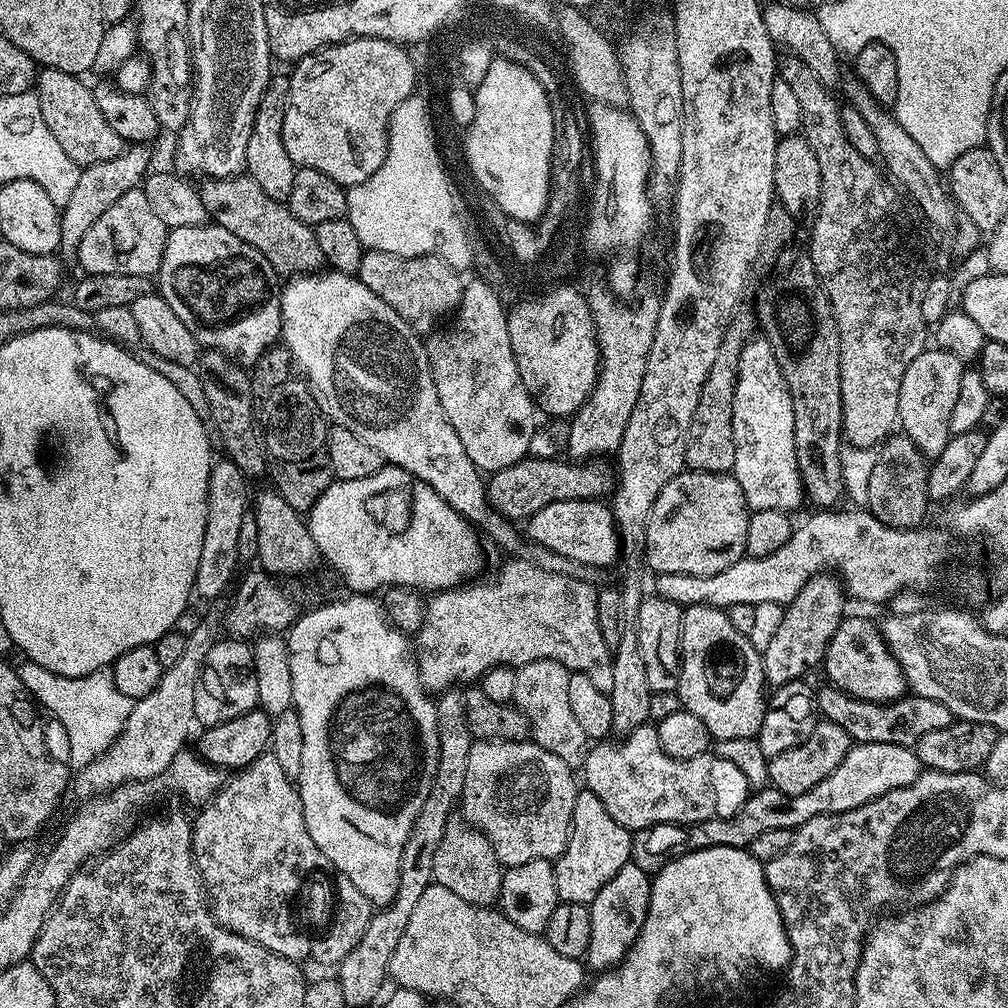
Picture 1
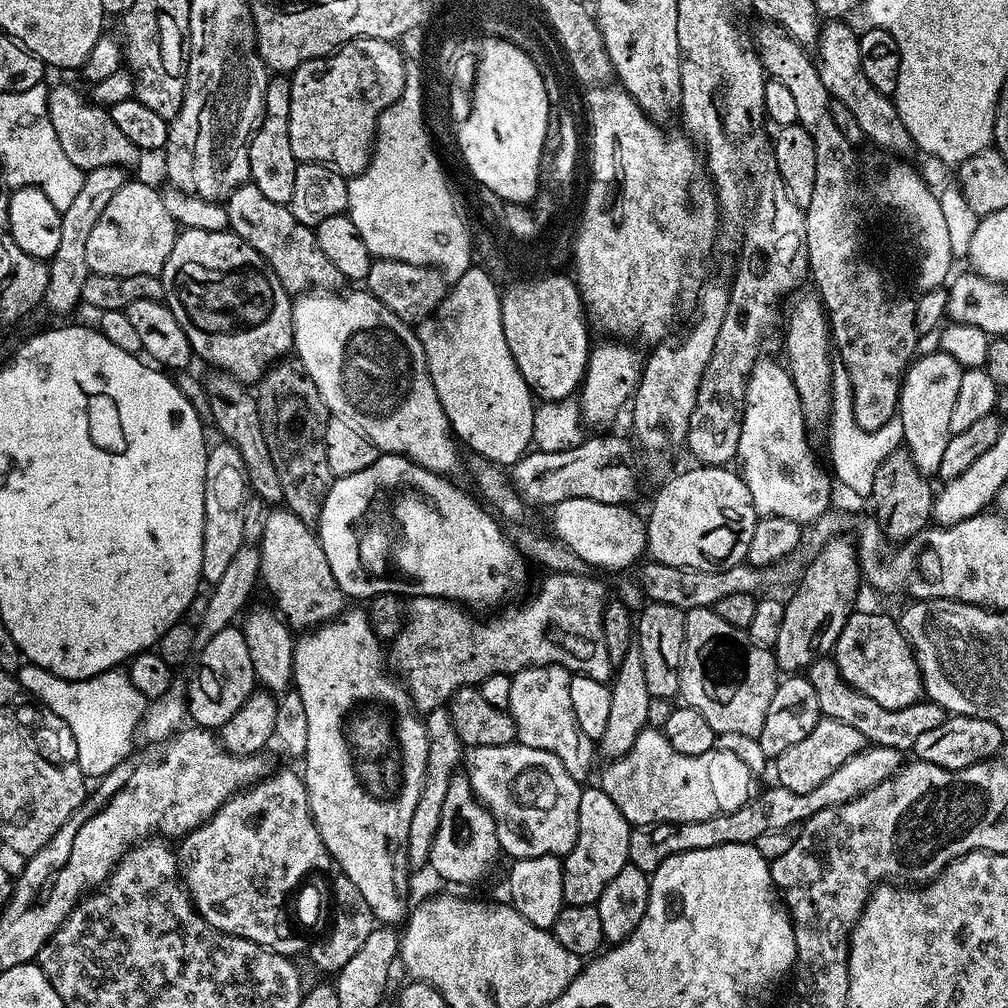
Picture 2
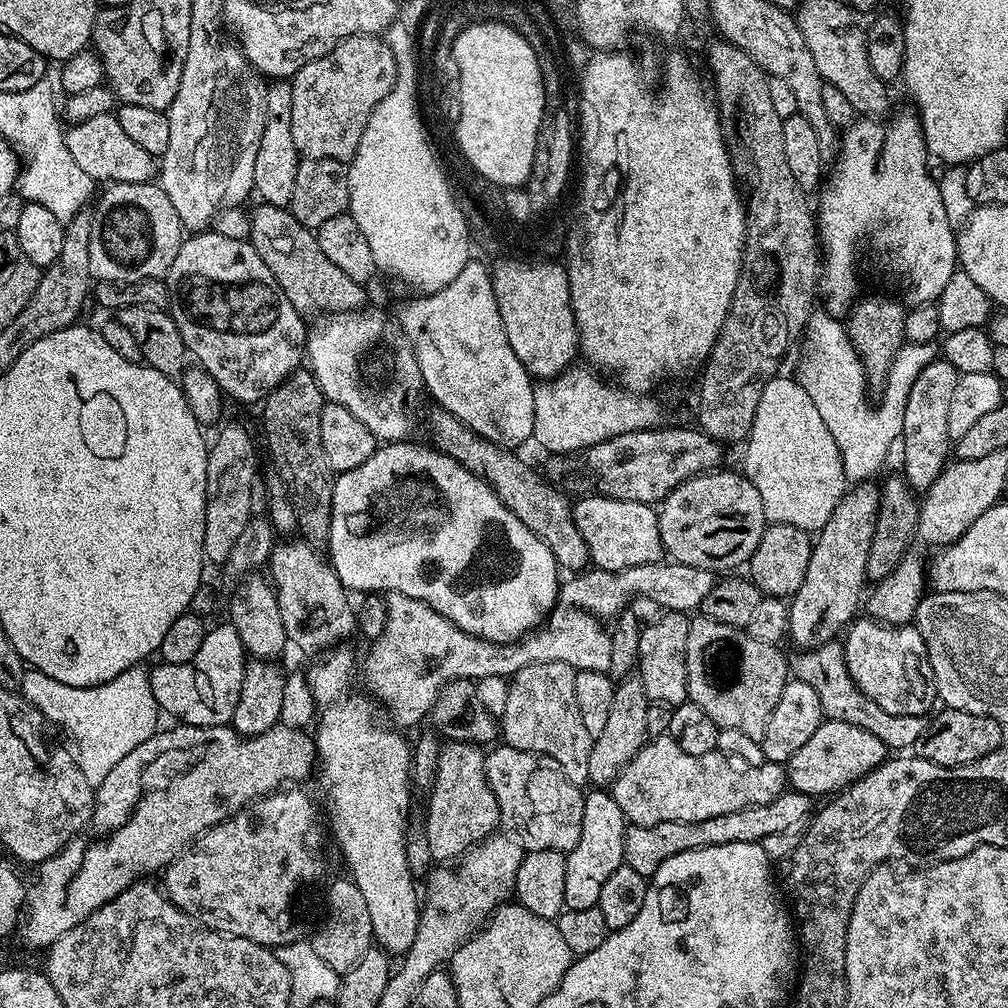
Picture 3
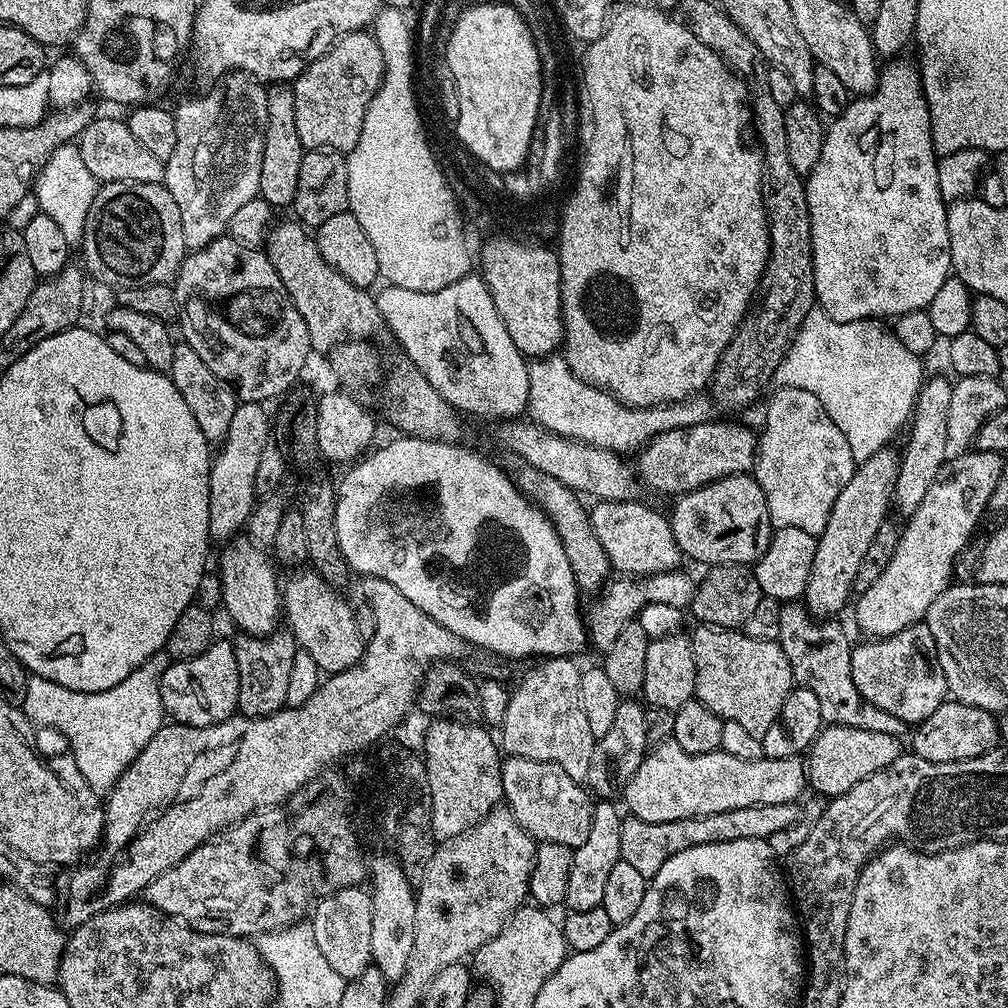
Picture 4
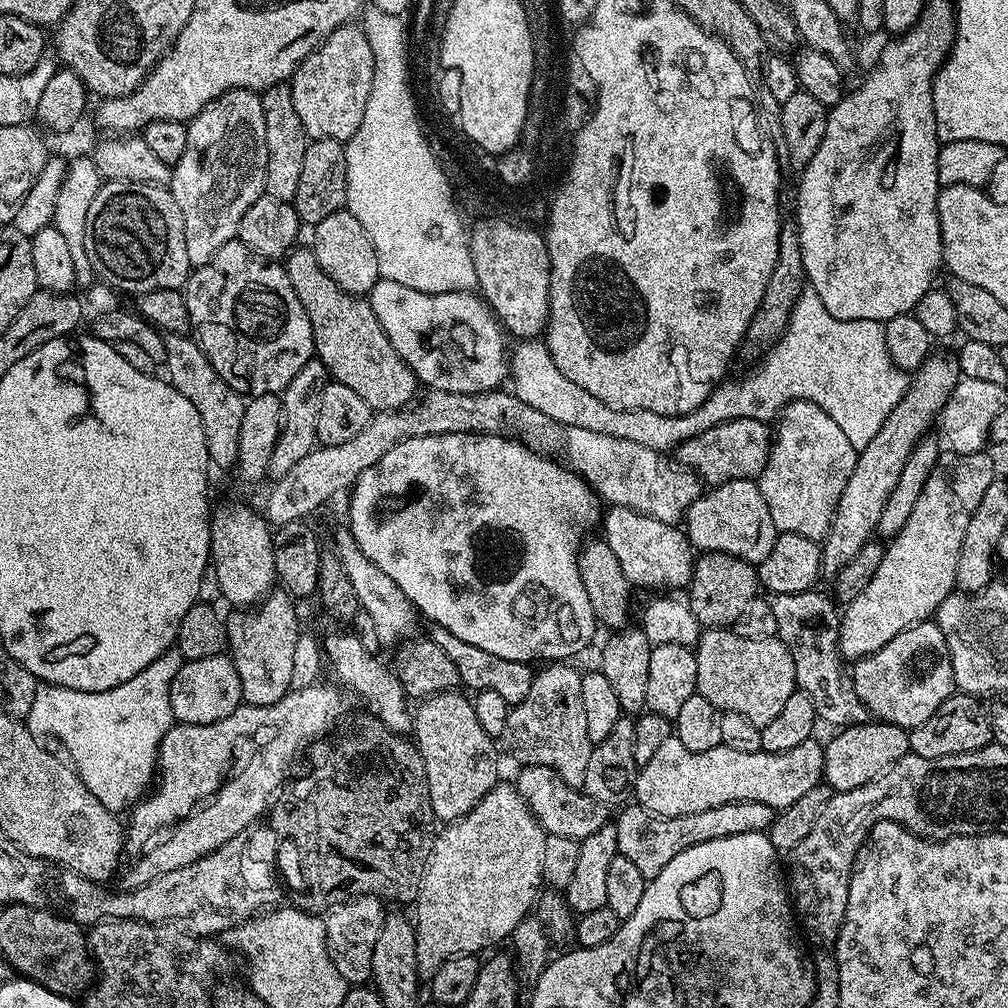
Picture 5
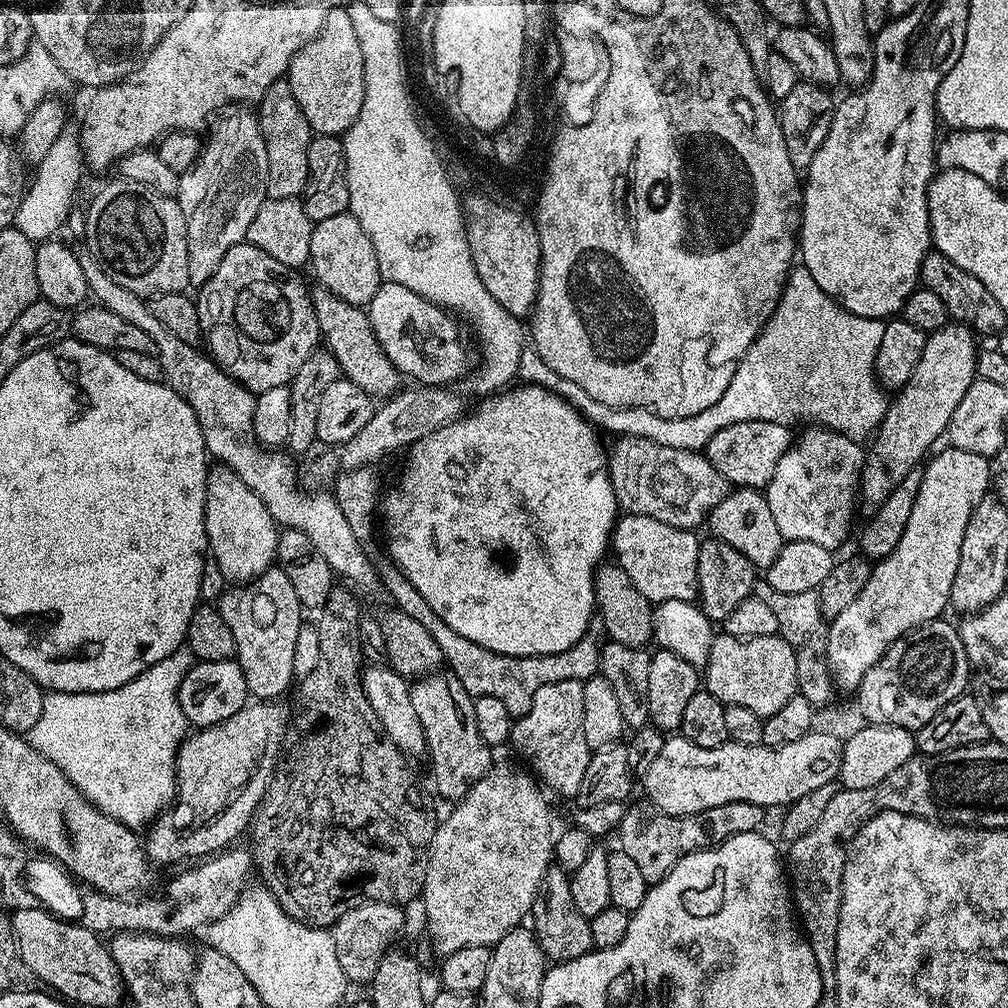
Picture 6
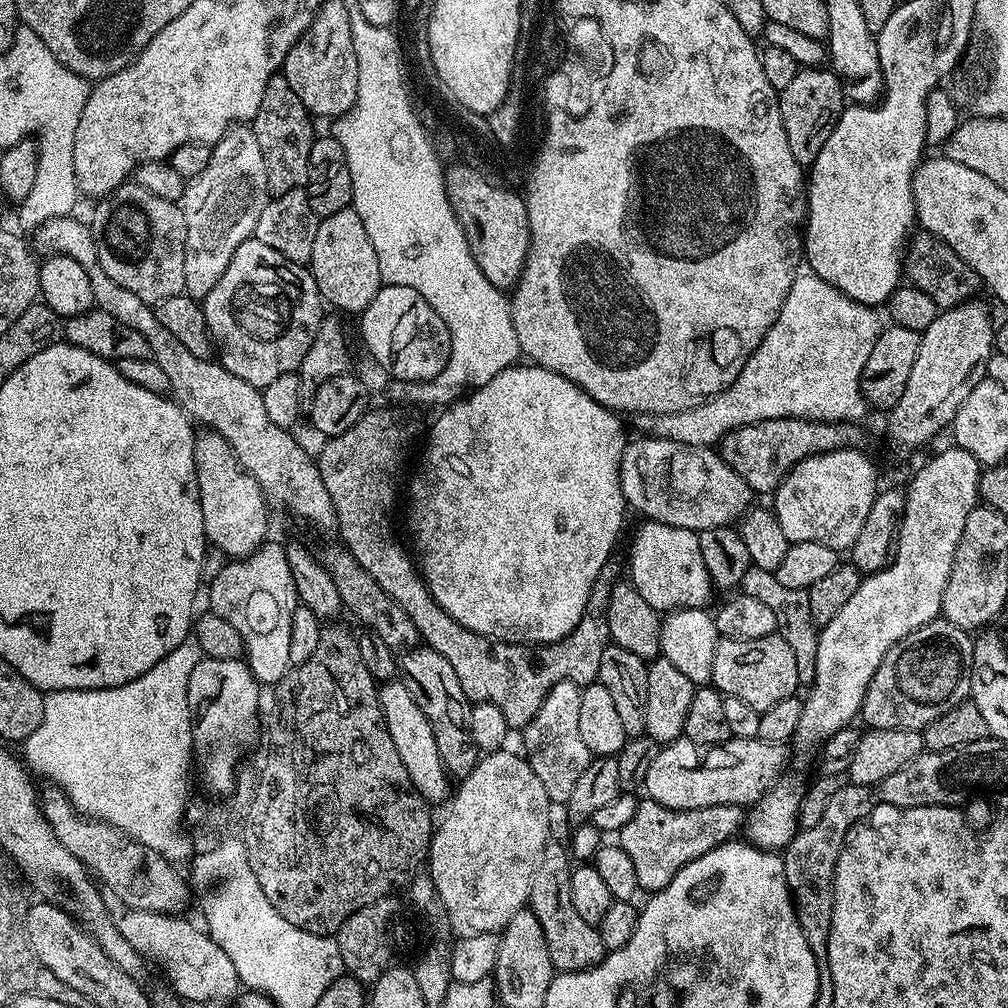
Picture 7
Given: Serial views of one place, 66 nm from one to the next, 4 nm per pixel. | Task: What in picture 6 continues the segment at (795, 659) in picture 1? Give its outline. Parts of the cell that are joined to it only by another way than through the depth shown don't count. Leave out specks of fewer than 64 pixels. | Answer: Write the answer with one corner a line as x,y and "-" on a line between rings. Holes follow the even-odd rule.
955,322
945,324
928,336
914,374
910,374
904,387
895,393
896,400
894,396
884,421
871,437
872,449
867,449
864,466
860,469
858,496
863,503
864,500
869,506
882,503
890,490
894,490
894,486
898,486
898,482
902,482
902,478
906,478
906,474
933,451
932,443
947,433
954,409
958,402
962,402
962,394
966,394
972,381
977,379
976,343
978,340
972,329

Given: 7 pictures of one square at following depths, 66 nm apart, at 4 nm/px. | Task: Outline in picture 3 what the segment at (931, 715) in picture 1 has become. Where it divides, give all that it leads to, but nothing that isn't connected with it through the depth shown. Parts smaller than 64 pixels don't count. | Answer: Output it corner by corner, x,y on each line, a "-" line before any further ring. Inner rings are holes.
829,642
823,646
808,646
790,660
790,672
795,679
806,682
818,693
818,702
822,702
822,710
829,720
850,722
854,726
862,726
862,730
870,730
882,738
882,742
890,750
908,750
916,745
922,734
925,717
914,714
889,714
882,710
878,702
866,698
862,690
850,678
850,670
844,661
844,646
840,642

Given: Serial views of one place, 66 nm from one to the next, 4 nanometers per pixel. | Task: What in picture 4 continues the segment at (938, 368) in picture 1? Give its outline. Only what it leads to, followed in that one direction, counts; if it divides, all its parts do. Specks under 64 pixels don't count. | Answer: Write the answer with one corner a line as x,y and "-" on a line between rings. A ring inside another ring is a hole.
929,375
925,379
920,393
916,396
916,404
912,408
910,417
910,429
912,433
908,436
904,448
900,452
900,469
898,470
898,478
894,482
894,494
892,495
892,503
894,512
907,518
914,514
914,510
918,510
918,506
922,502
922,498
929,492
931,484
936,481
938,474
942,470
945,460
949,459
948,443
946,442
946,414
950,411
950,394
952,393
953,381
947,380
944,376

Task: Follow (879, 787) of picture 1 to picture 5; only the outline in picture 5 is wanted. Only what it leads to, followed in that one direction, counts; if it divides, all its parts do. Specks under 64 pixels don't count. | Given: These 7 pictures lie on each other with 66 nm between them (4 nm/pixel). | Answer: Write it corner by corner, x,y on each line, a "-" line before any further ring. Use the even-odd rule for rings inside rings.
730,802
726,806
714,806
714,810
698,810
698,814
677,816
657,816
639,806
628,807
621,807
620,817
614,820
618,834
618,853
634,862
645,881
662,874
663,868
677,854
690,850
690,846
714,842
714,838
726,838
734,834
767,833
777,814
777,809
766,806
766,802

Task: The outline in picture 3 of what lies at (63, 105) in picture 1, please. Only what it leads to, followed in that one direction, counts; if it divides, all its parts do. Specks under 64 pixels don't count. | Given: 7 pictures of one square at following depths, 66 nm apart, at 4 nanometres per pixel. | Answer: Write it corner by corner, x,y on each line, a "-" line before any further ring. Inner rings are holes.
98,114
98,118
86,118
71,125
65,131
66,147
83,172
95,182
108,184
146,184
154,176
154,158
137,146
118,126
115,115

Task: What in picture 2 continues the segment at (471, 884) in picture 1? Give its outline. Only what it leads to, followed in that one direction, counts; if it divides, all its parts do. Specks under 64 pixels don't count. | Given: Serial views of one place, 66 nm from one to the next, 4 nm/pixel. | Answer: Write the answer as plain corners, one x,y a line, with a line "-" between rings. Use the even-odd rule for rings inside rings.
453,775
450,790
446,790
446,798
442,801
442,820
434,834
434,846
430,846
430,854
428,855
430,868
433,868
448,884
476,884
479,880
487,878
492,863
497,857
500,858
501,854
494,818
484,807
483,802
476,799
467,775

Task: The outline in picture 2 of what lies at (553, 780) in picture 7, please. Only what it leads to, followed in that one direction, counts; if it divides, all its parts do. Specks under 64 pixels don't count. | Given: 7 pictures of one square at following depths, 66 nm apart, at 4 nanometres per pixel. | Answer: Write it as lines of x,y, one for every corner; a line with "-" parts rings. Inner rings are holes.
534,664
524,668
512,676
510,686
510,702
506,709
514,718
516,727
516,740
526,746
534,746
534,750
546,750
570,770
574,779
584,782
592,772
592,752
594,756
594,741
582,734
582,726
578,726
578,718
574,714
574,706
570,702
570,682
573,673
560,664

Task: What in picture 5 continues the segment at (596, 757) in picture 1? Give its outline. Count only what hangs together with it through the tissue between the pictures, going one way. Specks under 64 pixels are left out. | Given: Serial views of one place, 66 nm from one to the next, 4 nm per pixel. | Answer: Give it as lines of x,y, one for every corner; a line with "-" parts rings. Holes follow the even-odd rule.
813,738
785,752
747,752
730,750
723,746
714,750
686,750
682,742
670,739
650,758
650,762
639,765
634,785
634,800
641,808
657,816
698,814
698,810
714,810
714,806
726,806
730,802
766,802
766,806
782,809
798,802
806,790
821,783
824,775
824,744

